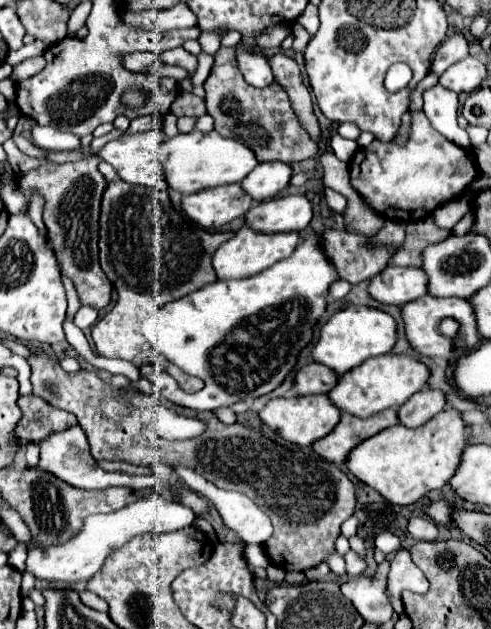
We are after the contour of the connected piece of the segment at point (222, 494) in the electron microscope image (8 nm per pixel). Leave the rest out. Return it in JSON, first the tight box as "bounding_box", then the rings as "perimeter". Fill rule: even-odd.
{"bounding_box":[173,466,271,546],"perimeter":[[[175,466],[173,472],[179,476],[179,480],[181,480],[183,484],[187,484],[187,486],[189,486],[191,490],[195,490],[197,494],[205,496],[205,498],[215,506],[215,510],[221,514],[221,518],[225,520],[225,524],[227,524],[231,530],[235,530],[235,532],[239,534],[239,538],[243,538],[247,544],[261,544],[261,546],[263,546],[263,542],[271,536],[271,522],[267,520],[265,512],[261,512],[261,510],[257,508],[257,504],[255,504],[249,496],[245,496],[245,494],[241,494],[241,492],[221,490],[221,488],[217,488],[215,484],[211,484],[209,480],[203,480],[203,476],[191,472],[191,470],[185,468],[185,466]]]}

